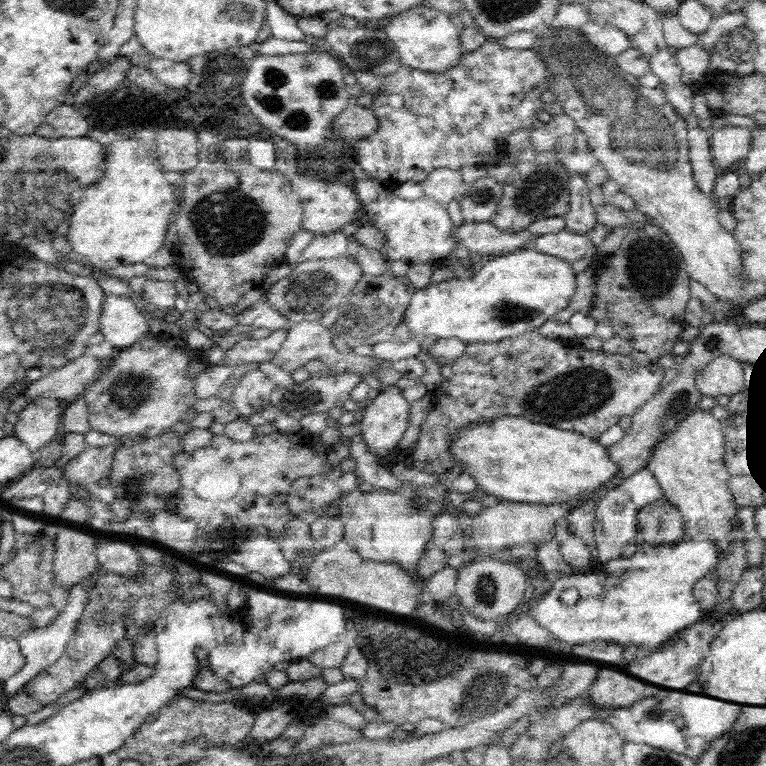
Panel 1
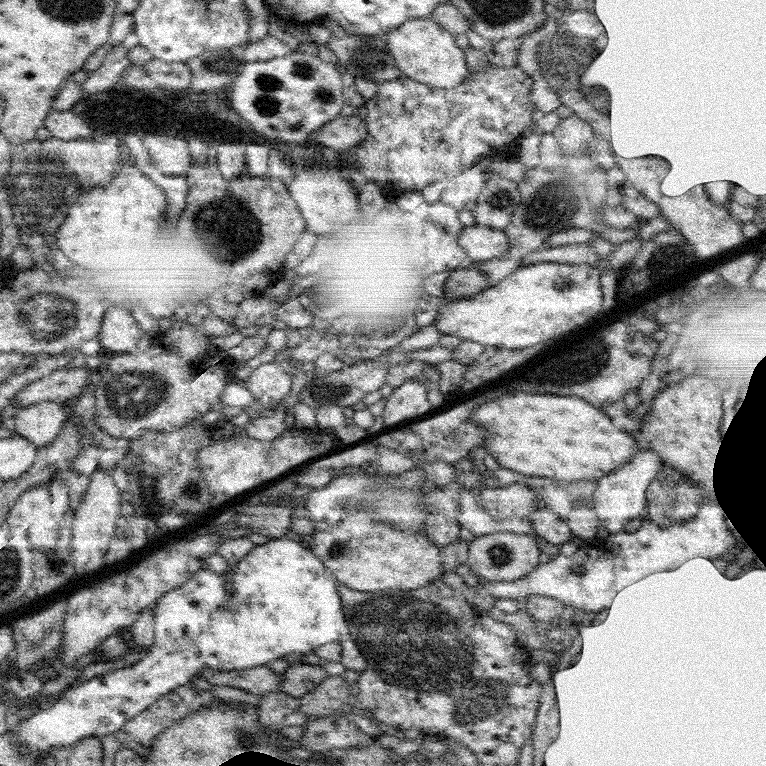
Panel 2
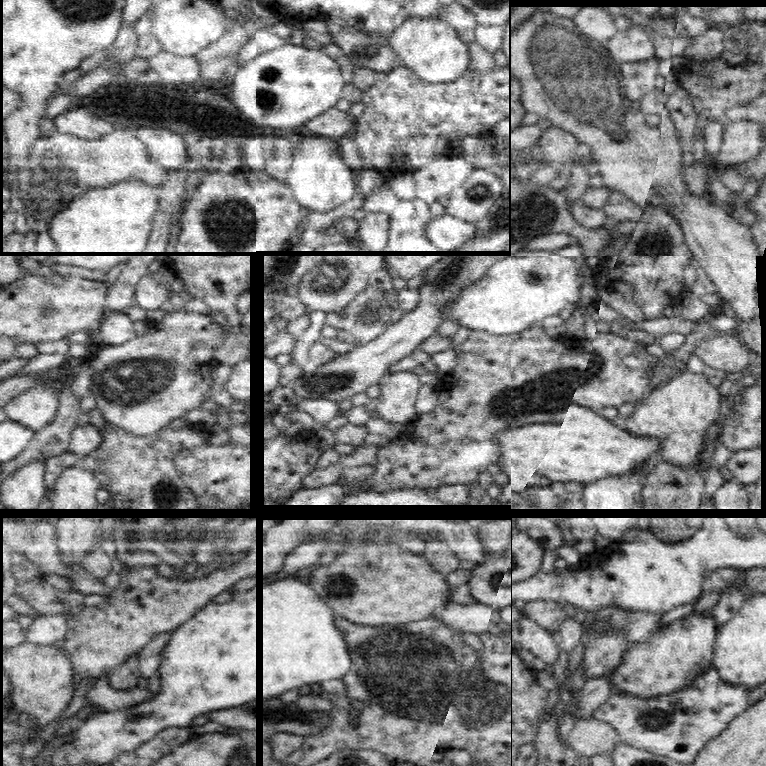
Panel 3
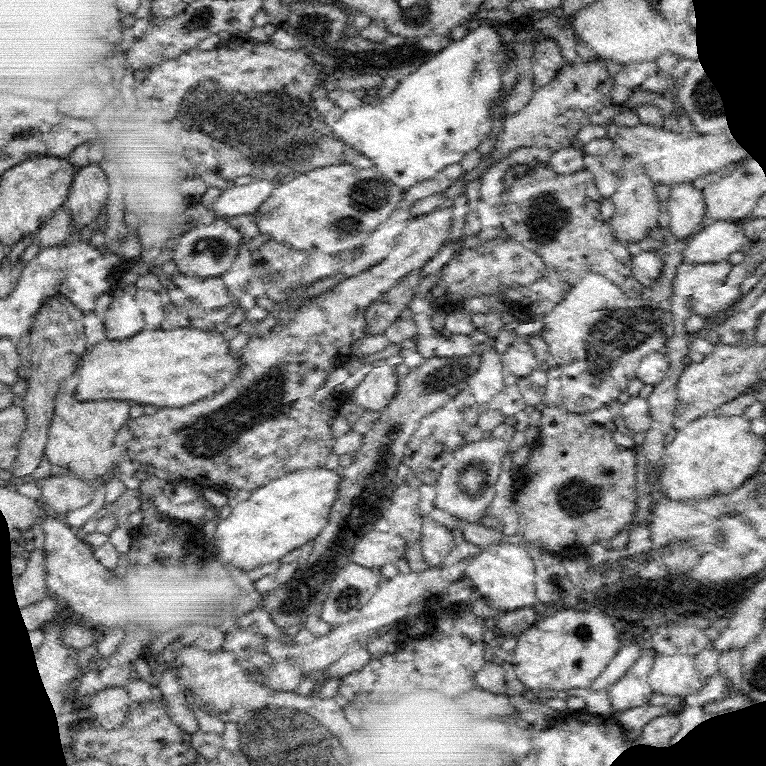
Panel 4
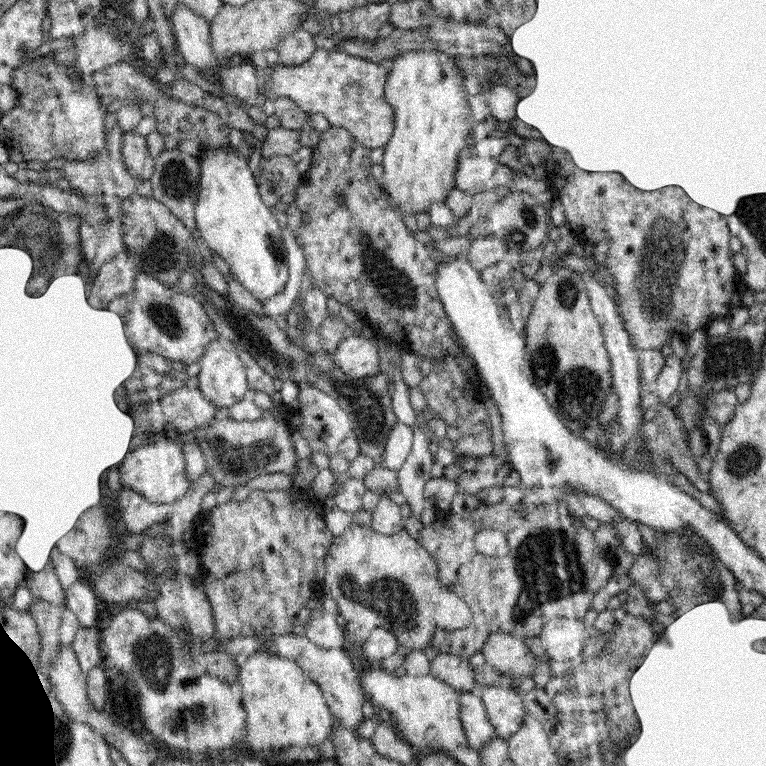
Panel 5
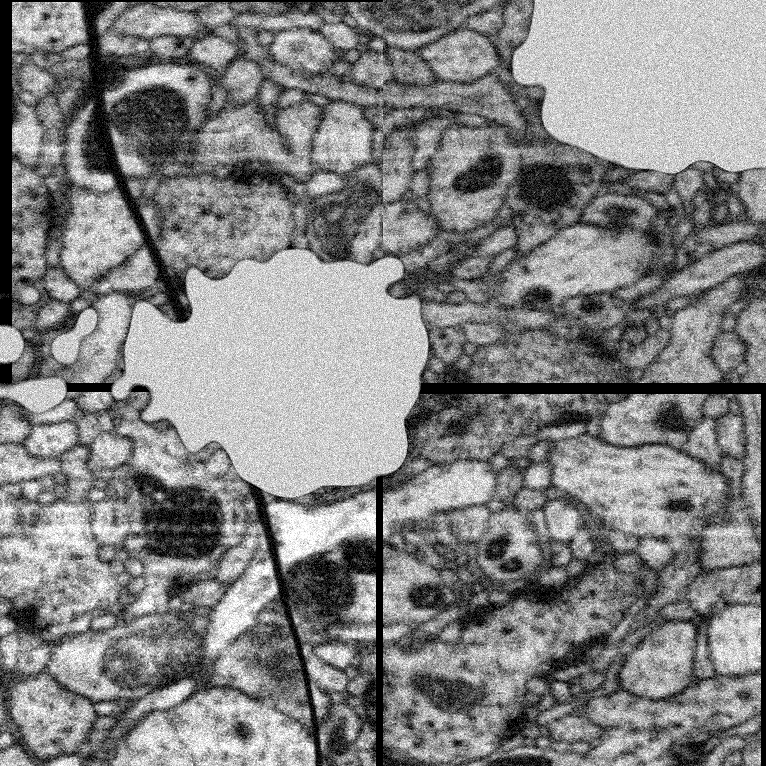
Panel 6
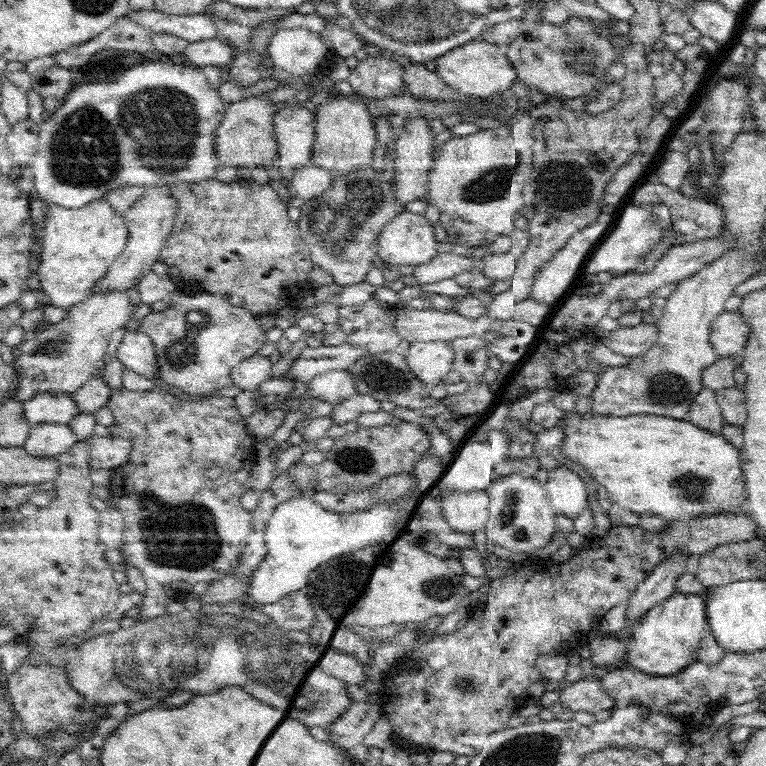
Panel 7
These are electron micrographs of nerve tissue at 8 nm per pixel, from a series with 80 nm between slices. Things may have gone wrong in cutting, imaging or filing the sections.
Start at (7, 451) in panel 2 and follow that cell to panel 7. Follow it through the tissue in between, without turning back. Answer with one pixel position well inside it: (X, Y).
(45, 409)

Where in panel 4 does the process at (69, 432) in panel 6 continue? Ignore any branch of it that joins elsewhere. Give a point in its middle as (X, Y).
(685, 205)

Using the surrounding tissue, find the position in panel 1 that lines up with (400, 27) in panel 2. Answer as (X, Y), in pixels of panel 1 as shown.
(403, 18)

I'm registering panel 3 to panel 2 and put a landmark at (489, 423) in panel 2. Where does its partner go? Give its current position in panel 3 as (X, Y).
(493, 445)

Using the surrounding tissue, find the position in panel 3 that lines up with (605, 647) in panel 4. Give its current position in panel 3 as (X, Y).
(249, 76)

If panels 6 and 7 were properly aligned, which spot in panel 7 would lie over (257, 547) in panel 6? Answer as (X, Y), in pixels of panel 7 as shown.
(257, 556)

